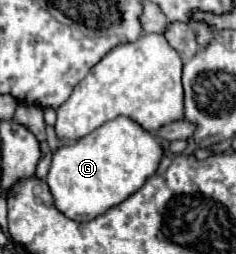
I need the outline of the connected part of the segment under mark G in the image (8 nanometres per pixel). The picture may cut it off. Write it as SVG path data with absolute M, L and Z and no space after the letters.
M115 117L107 123L103 123L101 127L97 127L87 137L55 151L53 161L51 161L51 169L47 175L47 185L49 185L51 195L55 199L55 207L63 215L67 215L73 221L91 221L97 215L105 213L107 209L115 207L117 203L125 201L137 189L141 189L143 183L147 181L147 177L151 177L157 171L161 159L163 159L163 147L155 135L151 135L149 131L139 127L129 117Z

